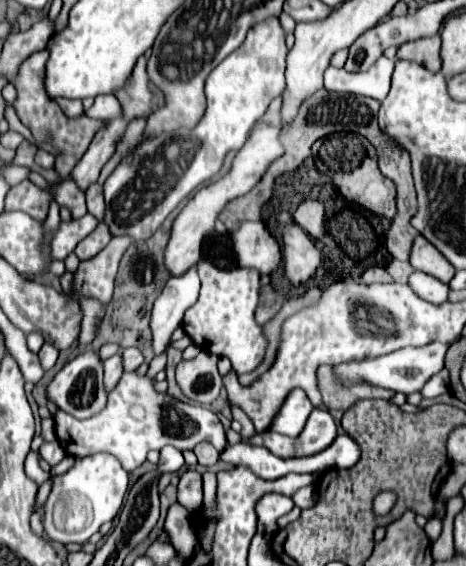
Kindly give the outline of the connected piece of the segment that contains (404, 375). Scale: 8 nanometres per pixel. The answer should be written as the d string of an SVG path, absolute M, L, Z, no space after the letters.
M440 342L420 346L420 348L400 348L396 352L390 352L390 354L378 356L378 358L350 360L350 362L338 364L338 366L334 366L334 376L344 388L368 384L374 388L388 388L394 392L412 394L412 392L418 392L434 374L438 374L444 368L446 350L448 350L448 346L442 346Z

